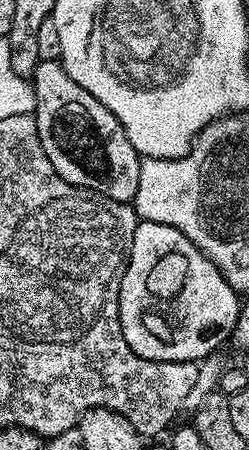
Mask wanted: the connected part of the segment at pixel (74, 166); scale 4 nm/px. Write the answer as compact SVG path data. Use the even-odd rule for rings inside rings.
M59 60L41 61L36 66L34 84L38 135L54 171L80 189L93 189L115 201L135 202L142 158L126 139L126 131L115 115L90 91L78 87Z

